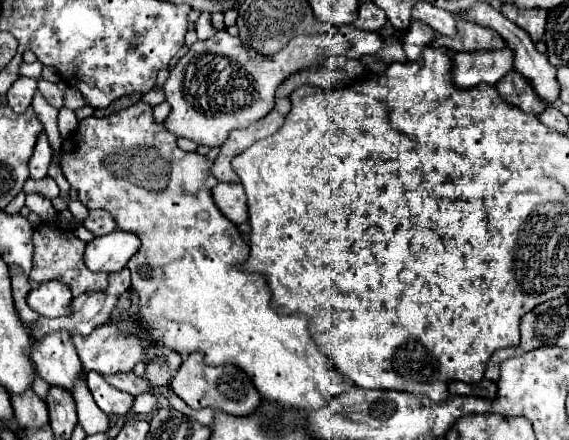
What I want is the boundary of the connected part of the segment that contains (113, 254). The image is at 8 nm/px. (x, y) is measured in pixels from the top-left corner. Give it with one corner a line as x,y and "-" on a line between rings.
115,230
107,236
93,238
85,246
83,260
91,272
121,272
129,258
139,250
139,246
141,242
135,234

